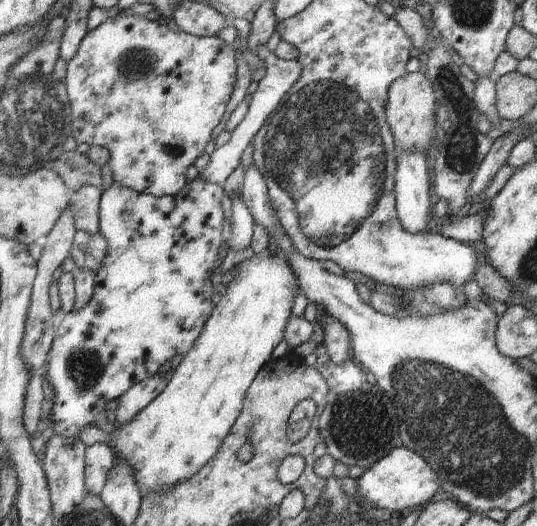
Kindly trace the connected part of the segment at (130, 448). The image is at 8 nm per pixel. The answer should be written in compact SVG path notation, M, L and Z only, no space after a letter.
M268 250L256 254L250 260L234 266L236 276L226 287L226 294L221 296L218 305L212 309L210 318L204 324L200 338L194 346L183 355L183 360L172 371L166 388L130 422L122 424L111 433L102 431L94 424L86 426L80 432L79 439L86 445L106 444L116 460L128 462L134 470L134 478L140 490L140 496L149 492L160 492L164 486L176 486L182 480L188 480L200 470L206 462L214 458L222 446L228 431L238 418L244 404L246 391L250 388L256 374L271 359L272 351L283 340L288 318L292 314L296 290L296 274L286 262L283 253L270 254Z

